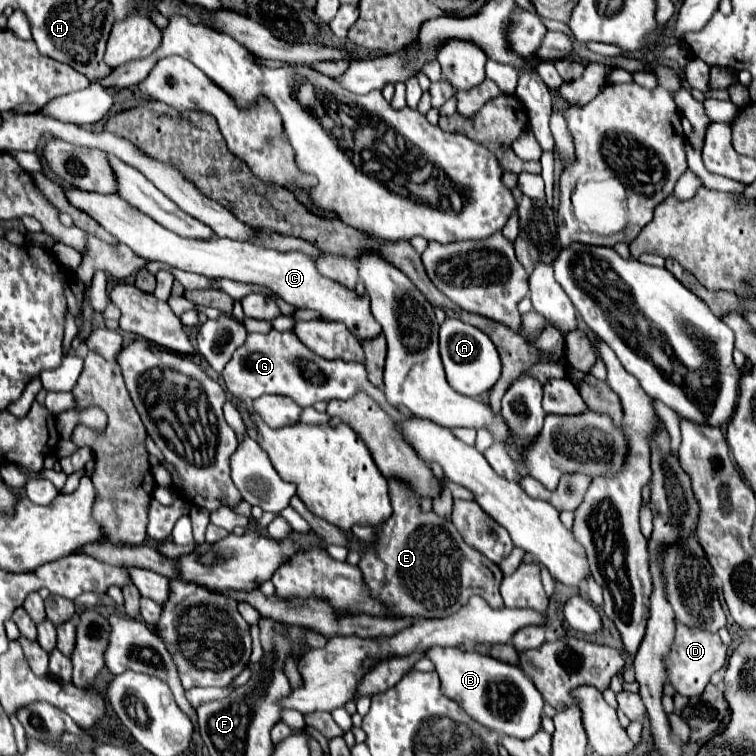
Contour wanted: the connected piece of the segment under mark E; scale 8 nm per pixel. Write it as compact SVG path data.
M389 480L389 488L393 500L393 514L385 522L385 526L381 526L381 534L377 534L373 548L367 550L359 562L359 568L365 576L367 586L373 590L373 596L385 602L391 614L417 614L423 618L449 616L459 608L463 608L469 602L469 598L475 594L481 594L481 598L491 608L503 608L503 598L499 594L499 584L503 580L503 574L499 566L489 562L489 558L485 558L471 546L467 546L463 536L451 524L451 520L439 518L433 512L421 512L417 498L409 494L407 486Z

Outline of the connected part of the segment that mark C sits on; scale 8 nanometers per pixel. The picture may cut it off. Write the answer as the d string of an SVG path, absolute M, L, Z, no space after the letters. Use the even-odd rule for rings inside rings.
M65 188L65 192L73 206L95 218L107 232L111 232L121 244L127 244L141 258L157 260L171 268L197 272L209 278L229 278L245 284L265 286L295 308L311 308L319 312L323 320L343 322L357 340L373 340L381 334L381 326L375 322L369 310L369 296L357 294L355 290L349 290L337 282L329 282L329 278L321 278L315 262L301 252L279 254L277 250L265 250L249 242L233 242L227 238L213 238L213 242L181 238L157 224L153 218L141 214L137 208L129 206L119 194L105 196L75 188Z

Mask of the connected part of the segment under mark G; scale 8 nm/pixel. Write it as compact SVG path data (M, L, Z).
M271 330L267 334L247 334L243 346L239 346L223 370L223 380L227 390L243 402L253 402L263 394L279 394L291 398L301 408L313 406L317 402L331 400L349 400L357 392L371 396L383 412L387 412L396 422L402 422L404 416L387 400L383 390L369 384L365 366L345 360L327 360L311 352L293 332Z

